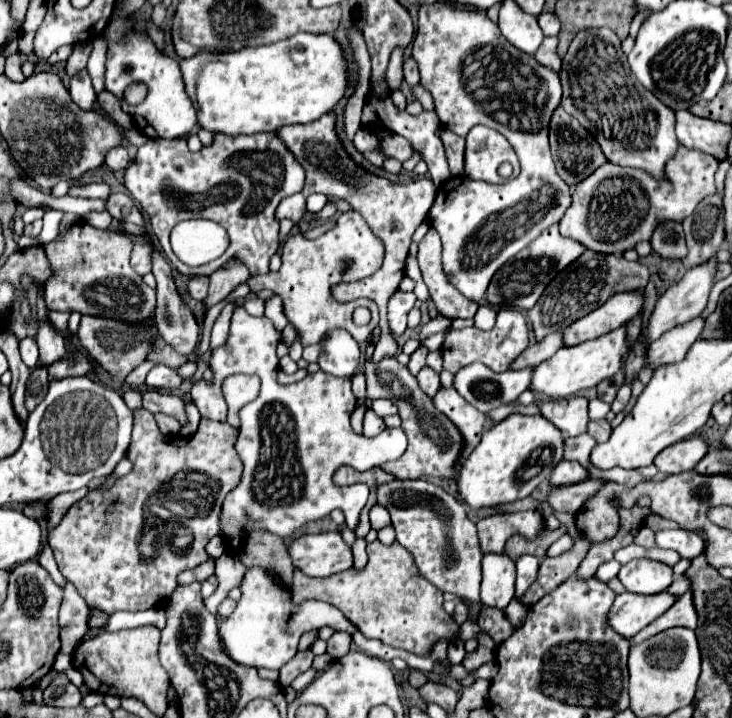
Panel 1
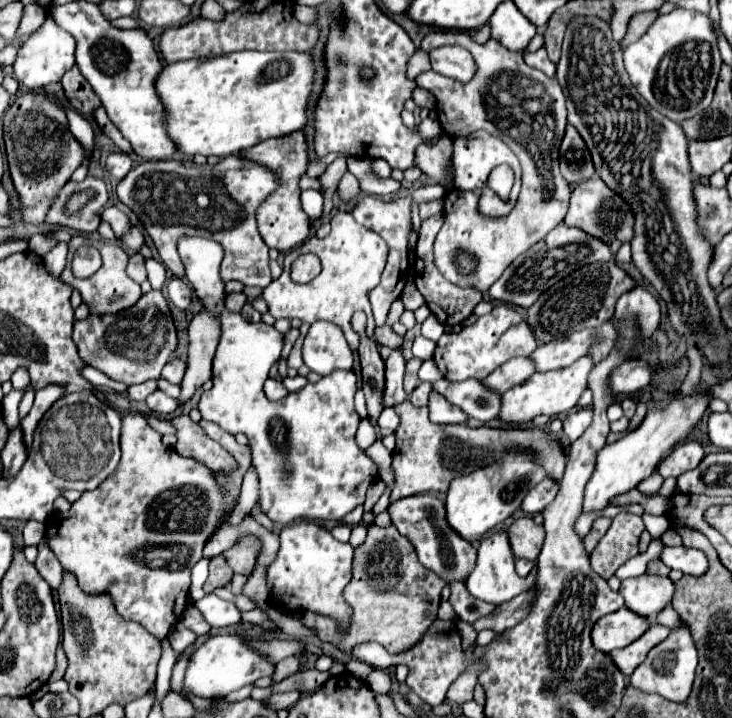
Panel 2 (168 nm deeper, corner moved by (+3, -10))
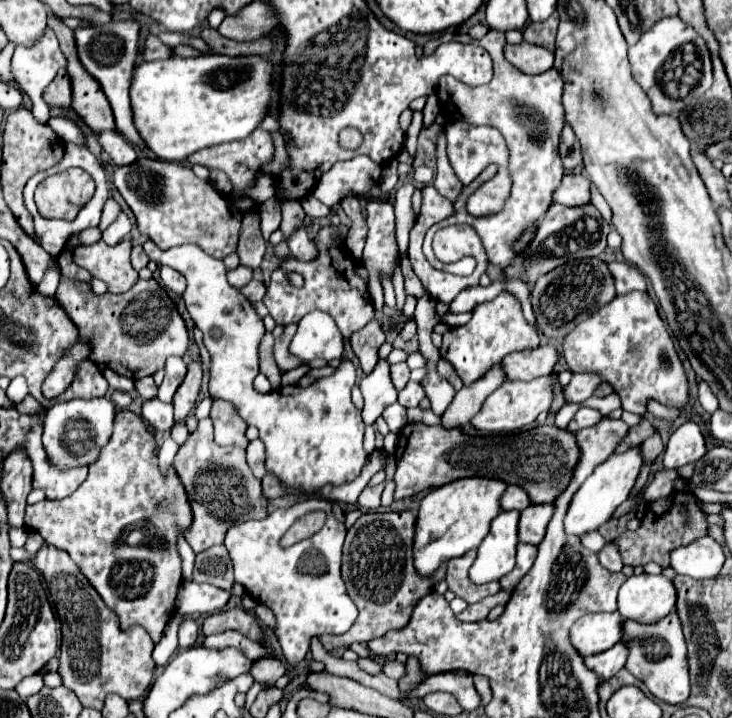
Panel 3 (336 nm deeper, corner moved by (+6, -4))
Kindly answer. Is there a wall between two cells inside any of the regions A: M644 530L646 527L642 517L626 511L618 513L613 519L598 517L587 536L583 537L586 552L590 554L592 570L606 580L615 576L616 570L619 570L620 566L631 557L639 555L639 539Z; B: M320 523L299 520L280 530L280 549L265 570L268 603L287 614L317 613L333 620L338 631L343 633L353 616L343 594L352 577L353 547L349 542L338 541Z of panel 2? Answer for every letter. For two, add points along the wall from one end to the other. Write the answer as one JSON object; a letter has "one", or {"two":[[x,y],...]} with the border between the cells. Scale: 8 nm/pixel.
{"A":{"two":[[613,519],[610,526],[591,550],[591,554]]},"B":"one"}

